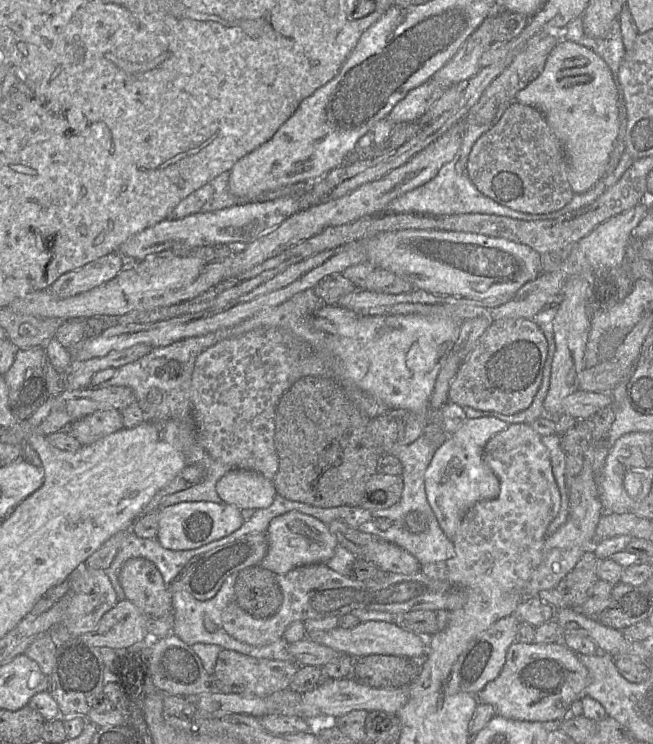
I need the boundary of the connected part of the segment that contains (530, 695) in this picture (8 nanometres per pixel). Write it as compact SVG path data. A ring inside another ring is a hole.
M514 642L506 652L500 674L477 694L477 701L490 704L495 715L553 727L565 718L572 703L584 696L589 683L588 670L564 643Z

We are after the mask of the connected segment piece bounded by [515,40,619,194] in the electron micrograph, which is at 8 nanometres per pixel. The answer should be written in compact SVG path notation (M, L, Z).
M561 40L547 57L540 75L516 94L515 101L538 109L560 141L567 162L567 178L574 194L581 194L604 178L619 131L618 92L607 63L591 49Z

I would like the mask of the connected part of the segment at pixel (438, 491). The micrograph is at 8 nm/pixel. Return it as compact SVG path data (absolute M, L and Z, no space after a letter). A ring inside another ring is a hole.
M494 417L467 418L463 425L453 432L433 455L425 471L425 492L441 530L451 541L463 516L473 505L480 501L494 499L499 495L499 479L484 461L483 451L487 442L509 425L507 422Z

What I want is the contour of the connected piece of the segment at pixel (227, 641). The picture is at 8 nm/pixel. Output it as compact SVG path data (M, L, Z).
M238 573L229 575L219 591L212 598L198 601L186 591L175 591L171 594L172 615L174 619L173 634L188 646L195 643L214 644L222 649L235 651L258 659L281 660L294 662L289 653L288 643L283 637L264 646L253 646L231 637L222 627L222 613L231 601L235 601L234 586Z

